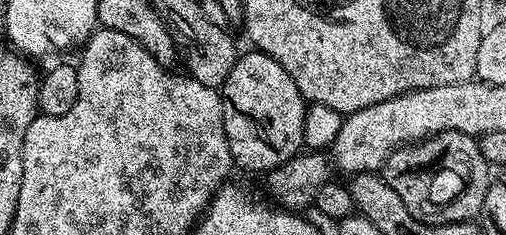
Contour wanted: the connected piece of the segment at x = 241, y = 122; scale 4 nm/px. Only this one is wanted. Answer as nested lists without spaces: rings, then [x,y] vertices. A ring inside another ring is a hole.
[[[261,52],[243,53],[236,60],[228,80],[220,87],[222,111],[224,112],[224,132],[228,136],[230,161],[242,170],[262,170],[269,172],[298,156],[303,149],[304,120],[308,103],[296,88],[292,76],[272,60],[272,56]]]

